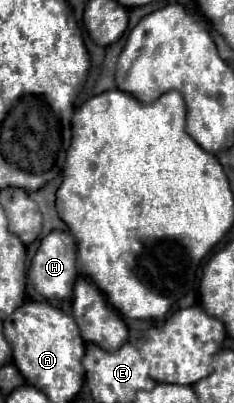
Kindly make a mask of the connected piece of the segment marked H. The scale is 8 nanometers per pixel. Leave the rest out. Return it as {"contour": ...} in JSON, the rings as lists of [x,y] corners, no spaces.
{"contour":[[[51,231],[31,261],[29,279],[45,299],[69,299],[77,279],[77,247],[69,231]]]}

